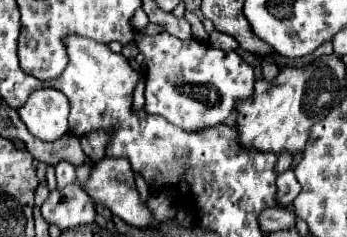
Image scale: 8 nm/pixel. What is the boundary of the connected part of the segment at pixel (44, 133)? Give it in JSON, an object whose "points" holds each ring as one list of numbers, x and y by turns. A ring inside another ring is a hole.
{"points":[[58,90,32,92,18,114,28,132,44,142,54,142,68,132,68,98]]}

